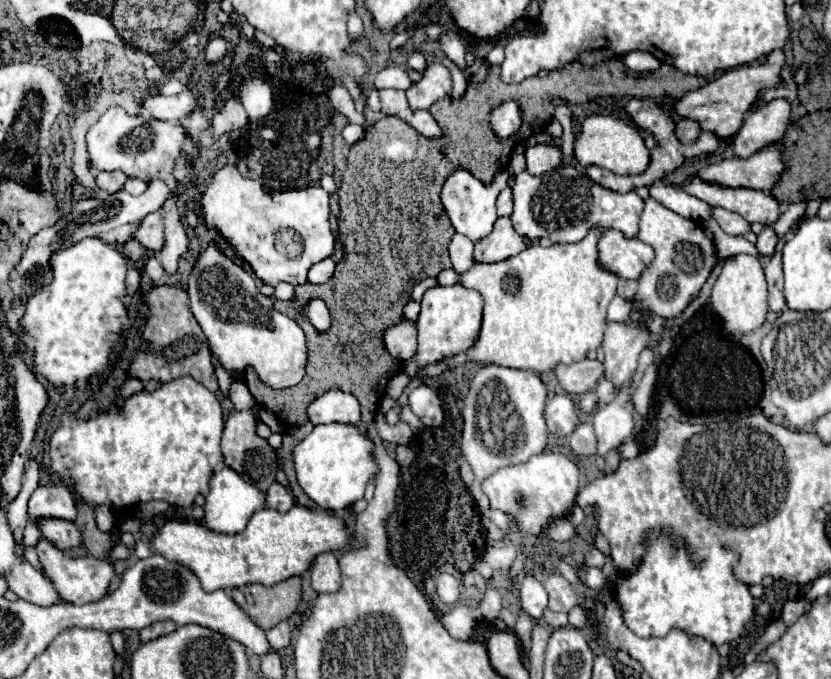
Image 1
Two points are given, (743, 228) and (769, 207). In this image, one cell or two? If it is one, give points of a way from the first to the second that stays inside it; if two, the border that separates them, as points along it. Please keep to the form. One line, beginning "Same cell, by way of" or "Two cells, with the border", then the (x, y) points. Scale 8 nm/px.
Two cells, with the border (711, 208), (723, 207), (728, 211), (733, 211), (734, 213), (741, 215), (748, 223), (751, 224)

